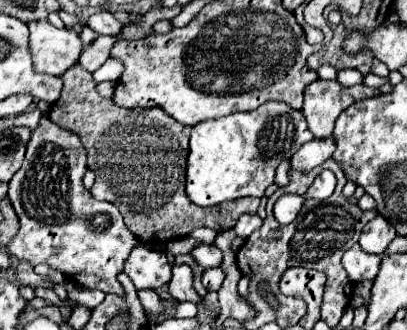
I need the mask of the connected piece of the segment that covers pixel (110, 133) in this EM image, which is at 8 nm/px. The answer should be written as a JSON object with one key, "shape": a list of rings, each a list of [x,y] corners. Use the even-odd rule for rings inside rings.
{"shape":[[[80,65],[70,67],[62,75],[64,87],[60,99],[50,109],[50,119],[64,129],[74,131],[86,151],[88,169],[96,173],[96,183],[90,193],[96,199],[114,203],[128,229],[142,241],[170,241],[192,233],[198,227],[212,227],[228,231],[236,225],[240,215],[256,213],[260,199],[236,199],[232,203],[220,203],[220,207],[196,207],[184,191],[184,171],[188,159],[190,127],[176,123],[160,107],[150,109],[124,109],[102,99],[96,93],[96,85],[90,81],[90,73]]]}

